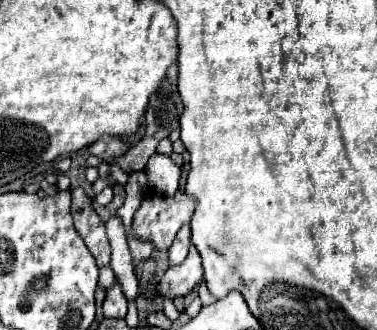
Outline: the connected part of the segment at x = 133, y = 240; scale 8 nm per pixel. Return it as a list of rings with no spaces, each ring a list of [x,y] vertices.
[[[130,228],[130,232],[128,232],[128,246],[130,246],[130,252],[132,252],[132,262],[146,260],[146,256],[150,258],[152,252],[154,252],[154,244],[150,240],[140,240],[134,234],[134,228]]]

